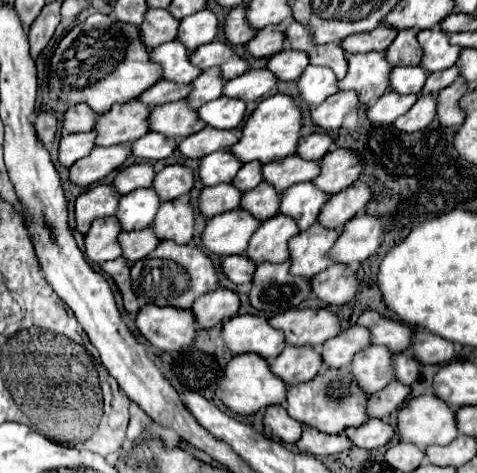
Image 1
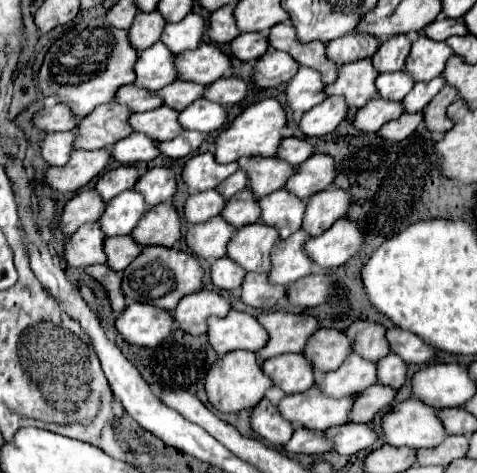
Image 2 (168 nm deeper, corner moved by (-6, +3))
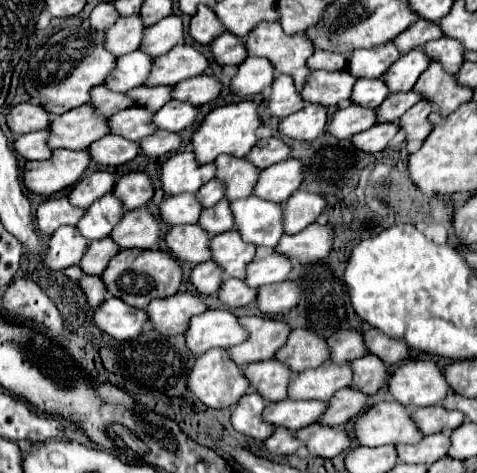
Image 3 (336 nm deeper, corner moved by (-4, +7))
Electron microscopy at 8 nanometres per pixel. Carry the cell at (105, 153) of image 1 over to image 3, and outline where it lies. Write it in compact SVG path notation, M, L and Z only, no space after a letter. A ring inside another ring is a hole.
M54 150L48 160L26 162L24 186L28 192L50 196L74 186L90 164L86 150Z

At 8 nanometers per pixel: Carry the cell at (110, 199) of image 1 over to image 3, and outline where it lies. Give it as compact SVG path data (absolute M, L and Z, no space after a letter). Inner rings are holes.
M50 198L36 210L36 228L40 234L52 234L64 224L74 226L80 216L84 216L84 208L74 208L68 198Z

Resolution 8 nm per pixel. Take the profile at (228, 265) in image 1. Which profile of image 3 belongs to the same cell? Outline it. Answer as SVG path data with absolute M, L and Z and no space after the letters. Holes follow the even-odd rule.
M208 260L204 264L194 266L194 270L190 272L190 284L196 288L198 294L212 296L220 290L222 276L224 276L224 270L218 264L214 264L212 260Z

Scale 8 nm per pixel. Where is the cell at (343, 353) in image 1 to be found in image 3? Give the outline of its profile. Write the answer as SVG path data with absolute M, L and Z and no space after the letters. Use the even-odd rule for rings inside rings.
M296 328L290 332L288 342L280 348L280 352L276 352L274 358L286 364L292 374L300 374L306 368L316 368L328 362L328 346L314 332Z

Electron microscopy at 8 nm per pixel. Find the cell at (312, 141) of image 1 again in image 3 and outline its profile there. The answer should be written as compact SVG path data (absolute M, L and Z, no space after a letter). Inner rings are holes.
M268 138L262 146L252 148L252 152L246 156L256 168L268 168L276 162L282 162L290 156L290 148L280 138Z

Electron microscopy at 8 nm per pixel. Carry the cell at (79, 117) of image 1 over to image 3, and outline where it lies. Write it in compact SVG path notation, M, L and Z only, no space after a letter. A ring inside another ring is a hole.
M32 102L16 104L6 114L8 128L12 130L12 134L18 134L18 136L34 132L34 130L44 130L44 128L48 128L48 122L50 122L50 114Z

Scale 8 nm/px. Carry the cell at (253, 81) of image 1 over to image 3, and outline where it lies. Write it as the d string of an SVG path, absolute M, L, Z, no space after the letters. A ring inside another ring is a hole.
M200 74L200 76L194 76L192 80L182 80L180 84L176 84L172 90L172 100L202 106L214 100L220 94L220 90L222 86L214 76Z

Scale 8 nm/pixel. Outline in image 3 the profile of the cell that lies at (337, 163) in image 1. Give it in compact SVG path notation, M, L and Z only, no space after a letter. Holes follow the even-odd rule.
M288 158L284 162L264 168L252 194L262 200L282 204L292 196L294 190L298 190L300 184L302 184L302 162Z

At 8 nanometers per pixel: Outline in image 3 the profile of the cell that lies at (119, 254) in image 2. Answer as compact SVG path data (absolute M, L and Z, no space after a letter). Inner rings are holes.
M112 238L88 242L88 252L84 252L84 258L80 260L80 268L88 272L90 276L100 276L102 270L108 266L108 262L120 252L120 248L114 244Z

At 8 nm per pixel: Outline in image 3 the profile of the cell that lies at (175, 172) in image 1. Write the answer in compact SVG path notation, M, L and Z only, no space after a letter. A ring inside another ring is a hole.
M130 172L118 178L118 182L112 188L112 194L120 198L120 202L124 204L124 210L136 210L152 198L154 188L146 172Z

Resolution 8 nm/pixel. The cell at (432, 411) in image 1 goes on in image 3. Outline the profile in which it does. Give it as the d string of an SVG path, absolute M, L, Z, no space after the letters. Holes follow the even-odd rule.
M394 400L378 402L358 416L354 422L354 436L360 446L416 444L422 438L410 412Z

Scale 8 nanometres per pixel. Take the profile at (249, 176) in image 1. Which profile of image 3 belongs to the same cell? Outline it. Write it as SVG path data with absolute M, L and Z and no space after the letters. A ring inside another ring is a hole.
M210 180L204 188L200 188L200 192L196 192L196 196L202 208L212 208L224 196L224 184L220 180Z

